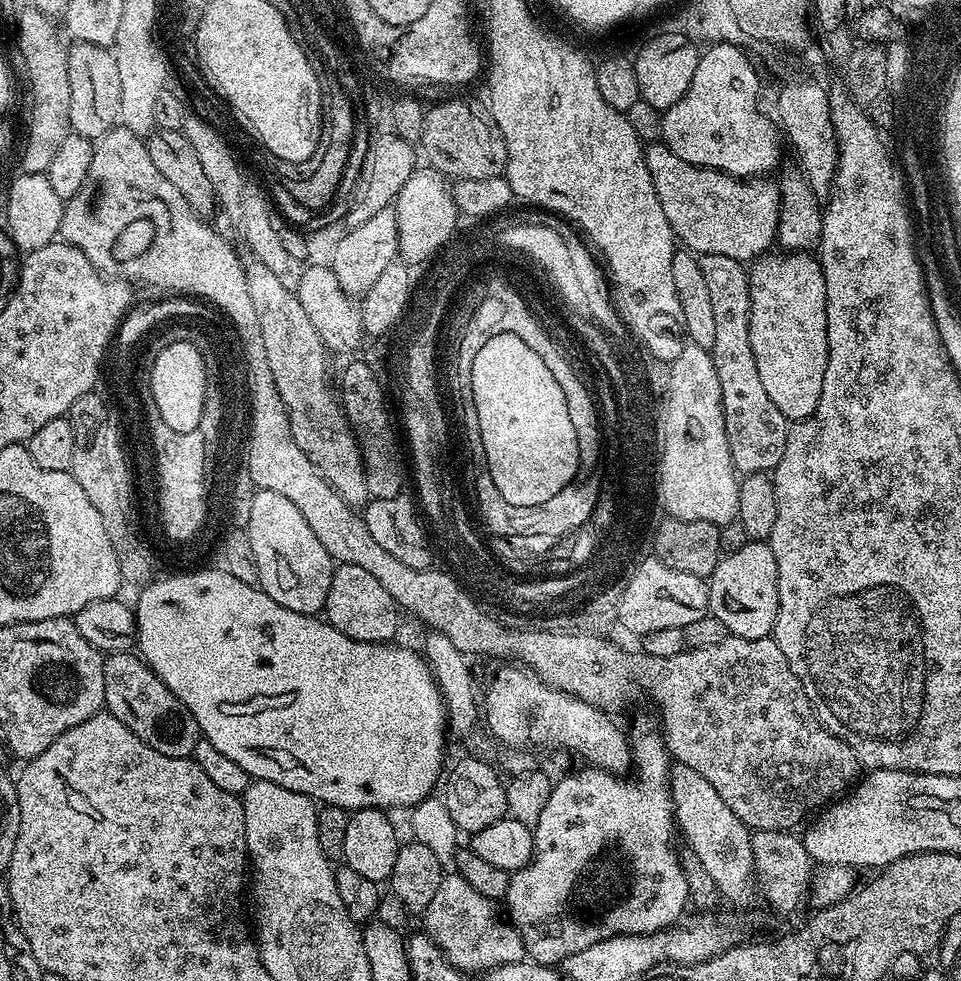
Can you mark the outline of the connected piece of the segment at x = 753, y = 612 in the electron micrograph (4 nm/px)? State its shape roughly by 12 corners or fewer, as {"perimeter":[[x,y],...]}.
{"perimeter":[[749,540],[721,555],[708,610],[733,636],[771,637],[778,562]]}

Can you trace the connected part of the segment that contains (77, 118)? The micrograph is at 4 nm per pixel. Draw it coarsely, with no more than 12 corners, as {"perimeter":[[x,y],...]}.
{"perimeter":[[73,43],[72,131],[96,142],[122,110],[108,48]]}

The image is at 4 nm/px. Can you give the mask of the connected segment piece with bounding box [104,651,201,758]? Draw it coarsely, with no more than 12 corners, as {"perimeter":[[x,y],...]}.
{"perimeter":[[131,651],[104,661],[104,708],[170,758],[201,739],[170,686]]}

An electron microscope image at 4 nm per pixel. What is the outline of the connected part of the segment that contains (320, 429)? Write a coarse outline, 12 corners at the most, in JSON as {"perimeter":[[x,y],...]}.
{"perimeter":[[240,257],[294,440],[345,503],[369,499],[328,382],[329,351],[295,293]]}

